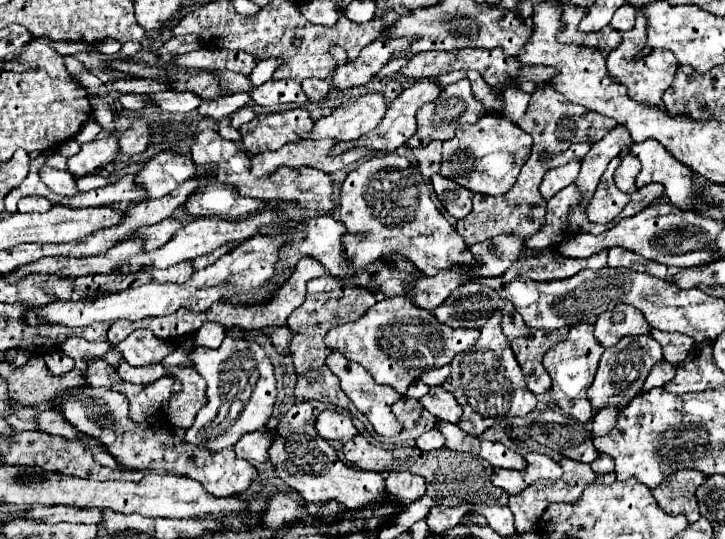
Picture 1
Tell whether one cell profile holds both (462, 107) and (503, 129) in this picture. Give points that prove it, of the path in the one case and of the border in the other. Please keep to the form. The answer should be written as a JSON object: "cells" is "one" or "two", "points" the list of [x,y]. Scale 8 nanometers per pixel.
{"cells":"two","points":[[443,143],[455,136],[455,132],[461,124],[476,124],[488,113]]}

